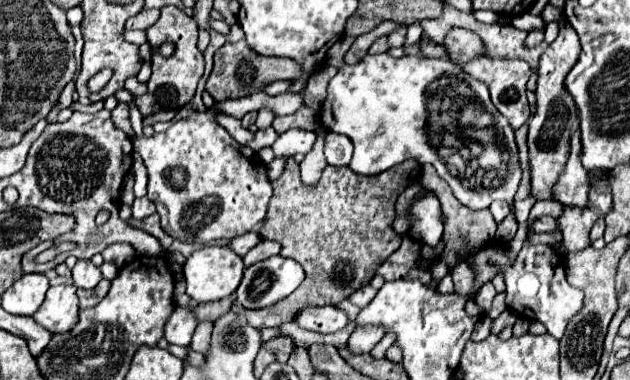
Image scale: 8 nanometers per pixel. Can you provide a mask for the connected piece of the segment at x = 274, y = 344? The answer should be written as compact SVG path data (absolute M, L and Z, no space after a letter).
M275 337L269 343L263 343L263 347L269 349L277 357L279 363L287 363L287 359L291 355L291 349L293 349L293 343L291 343L289 337Z

